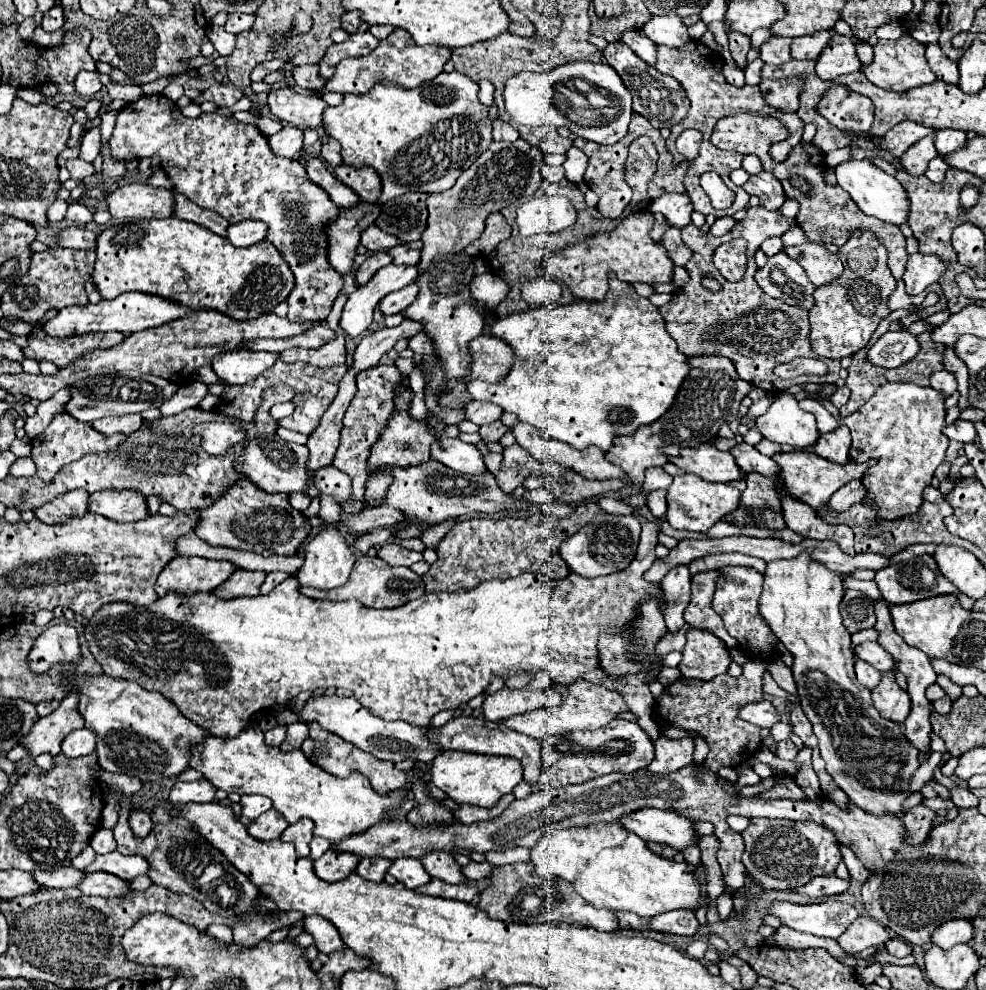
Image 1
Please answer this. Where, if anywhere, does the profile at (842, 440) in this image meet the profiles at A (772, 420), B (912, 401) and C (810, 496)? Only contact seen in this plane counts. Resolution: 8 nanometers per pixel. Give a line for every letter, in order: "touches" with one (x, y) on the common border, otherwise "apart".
A: touches (816, 442)
B: touches (850, 440)
C: touches (827, 459)

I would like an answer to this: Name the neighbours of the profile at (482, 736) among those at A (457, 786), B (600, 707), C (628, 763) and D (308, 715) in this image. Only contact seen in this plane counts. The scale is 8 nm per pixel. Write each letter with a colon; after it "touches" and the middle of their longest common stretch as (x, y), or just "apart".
A: touches (489, 754)
B: touches (520, 732)
C: touches (541, 764)
D: touches (431, 741)

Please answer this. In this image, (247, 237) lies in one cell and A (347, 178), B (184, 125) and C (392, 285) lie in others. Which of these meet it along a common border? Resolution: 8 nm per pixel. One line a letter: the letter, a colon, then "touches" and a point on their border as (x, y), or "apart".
A: apart
B: touches (253, 219)
C: apart

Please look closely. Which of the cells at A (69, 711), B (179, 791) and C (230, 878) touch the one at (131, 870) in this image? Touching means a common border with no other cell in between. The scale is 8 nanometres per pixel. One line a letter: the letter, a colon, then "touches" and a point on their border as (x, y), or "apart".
A: apart
B: apart
C: touches (139, 856)

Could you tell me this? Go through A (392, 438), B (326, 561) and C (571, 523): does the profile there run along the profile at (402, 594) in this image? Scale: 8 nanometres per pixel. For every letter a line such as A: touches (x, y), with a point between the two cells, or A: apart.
A: apart
B: touches (336, 586)
C: touches (423, 583)

